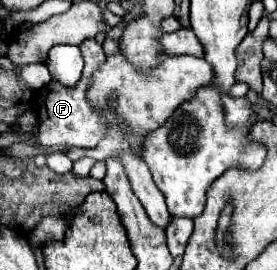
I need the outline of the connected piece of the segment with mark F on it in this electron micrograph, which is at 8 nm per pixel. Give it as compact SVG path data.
M87 39L83 41L83 45L79 47L85 67L83 67L83 75L79 79L79 83L75 87L65 87L59 81L51 81L47 87L43 87L37 93L37 117L39 117L39 135L37 141L45 147L55 147L55 145L67 145L67 147L83 147L83 149L91 149L99 143L99 139L105 135L103 125L99 123L99 117L95 111L91 111L91 105L85 99L85 91L91 83L91 75L93 71L105 61L105 53L101 43L97 43L95 39Z

